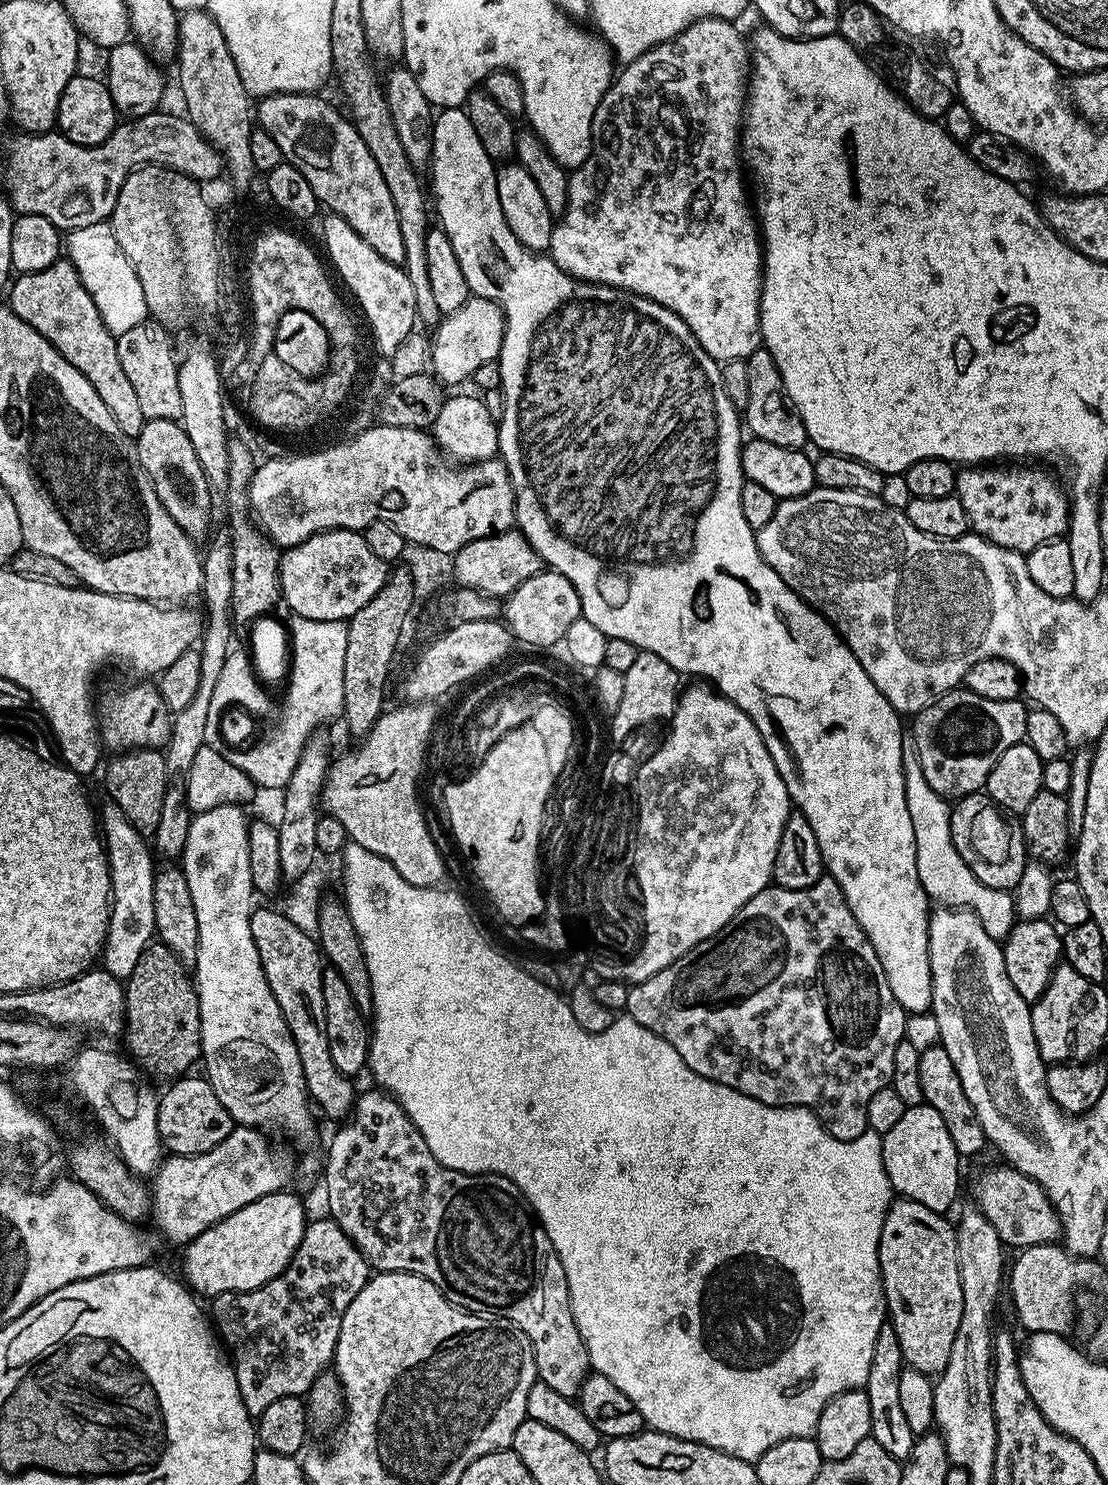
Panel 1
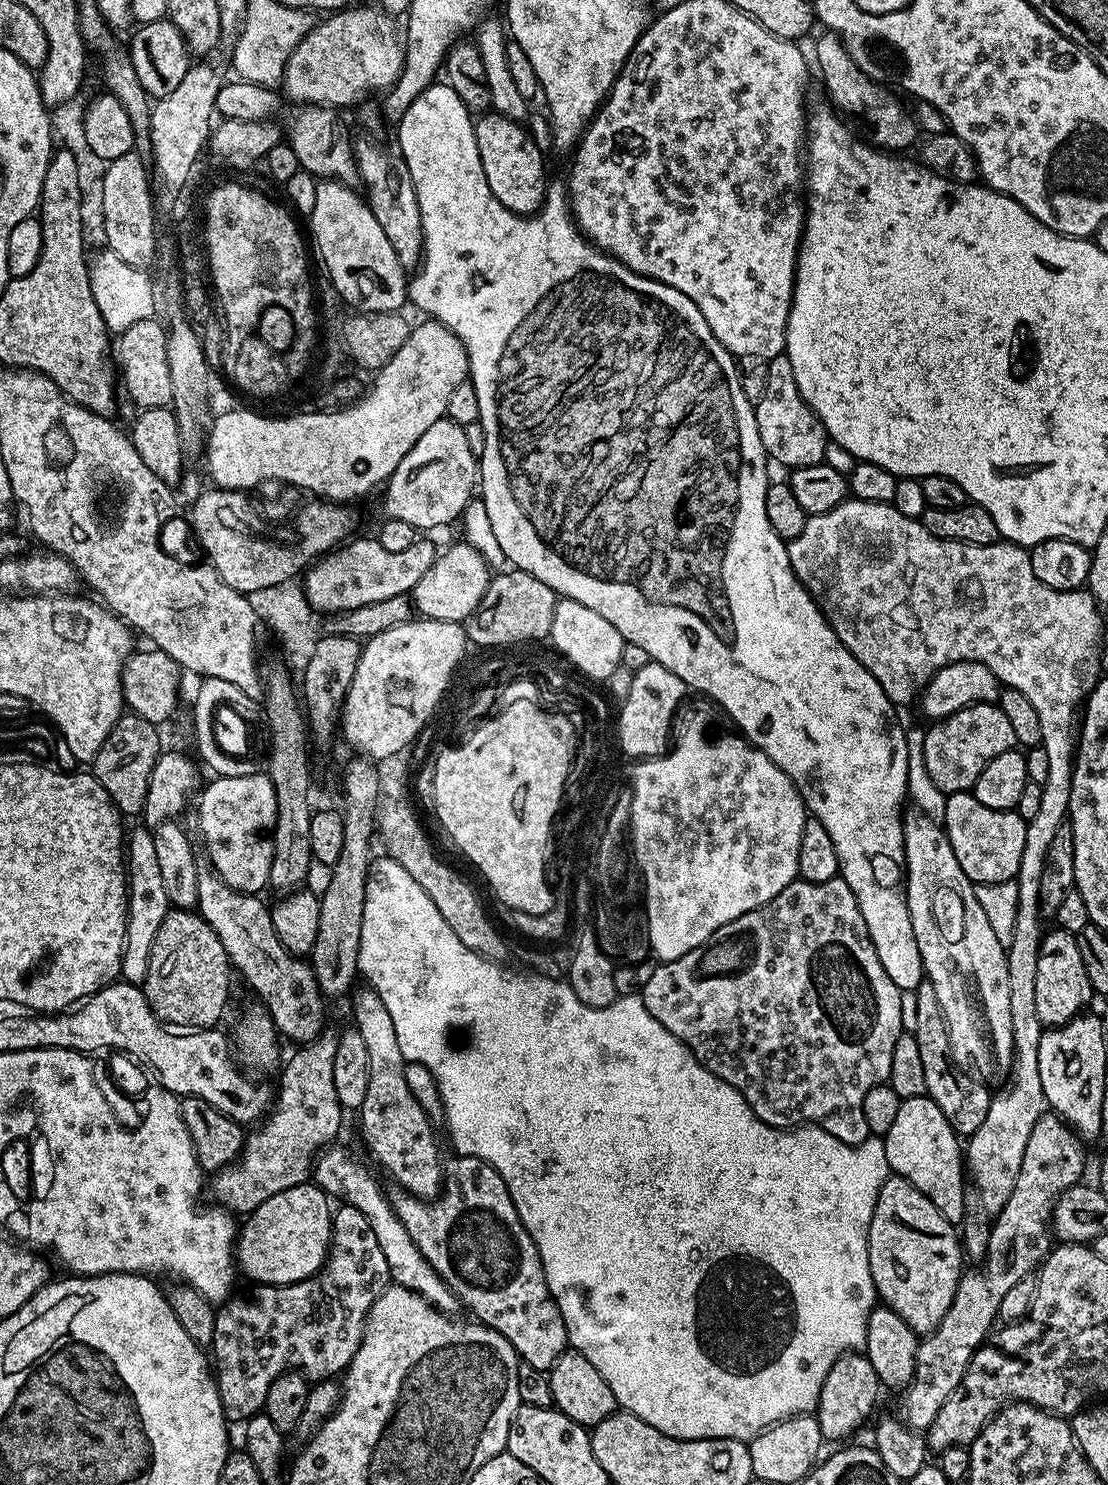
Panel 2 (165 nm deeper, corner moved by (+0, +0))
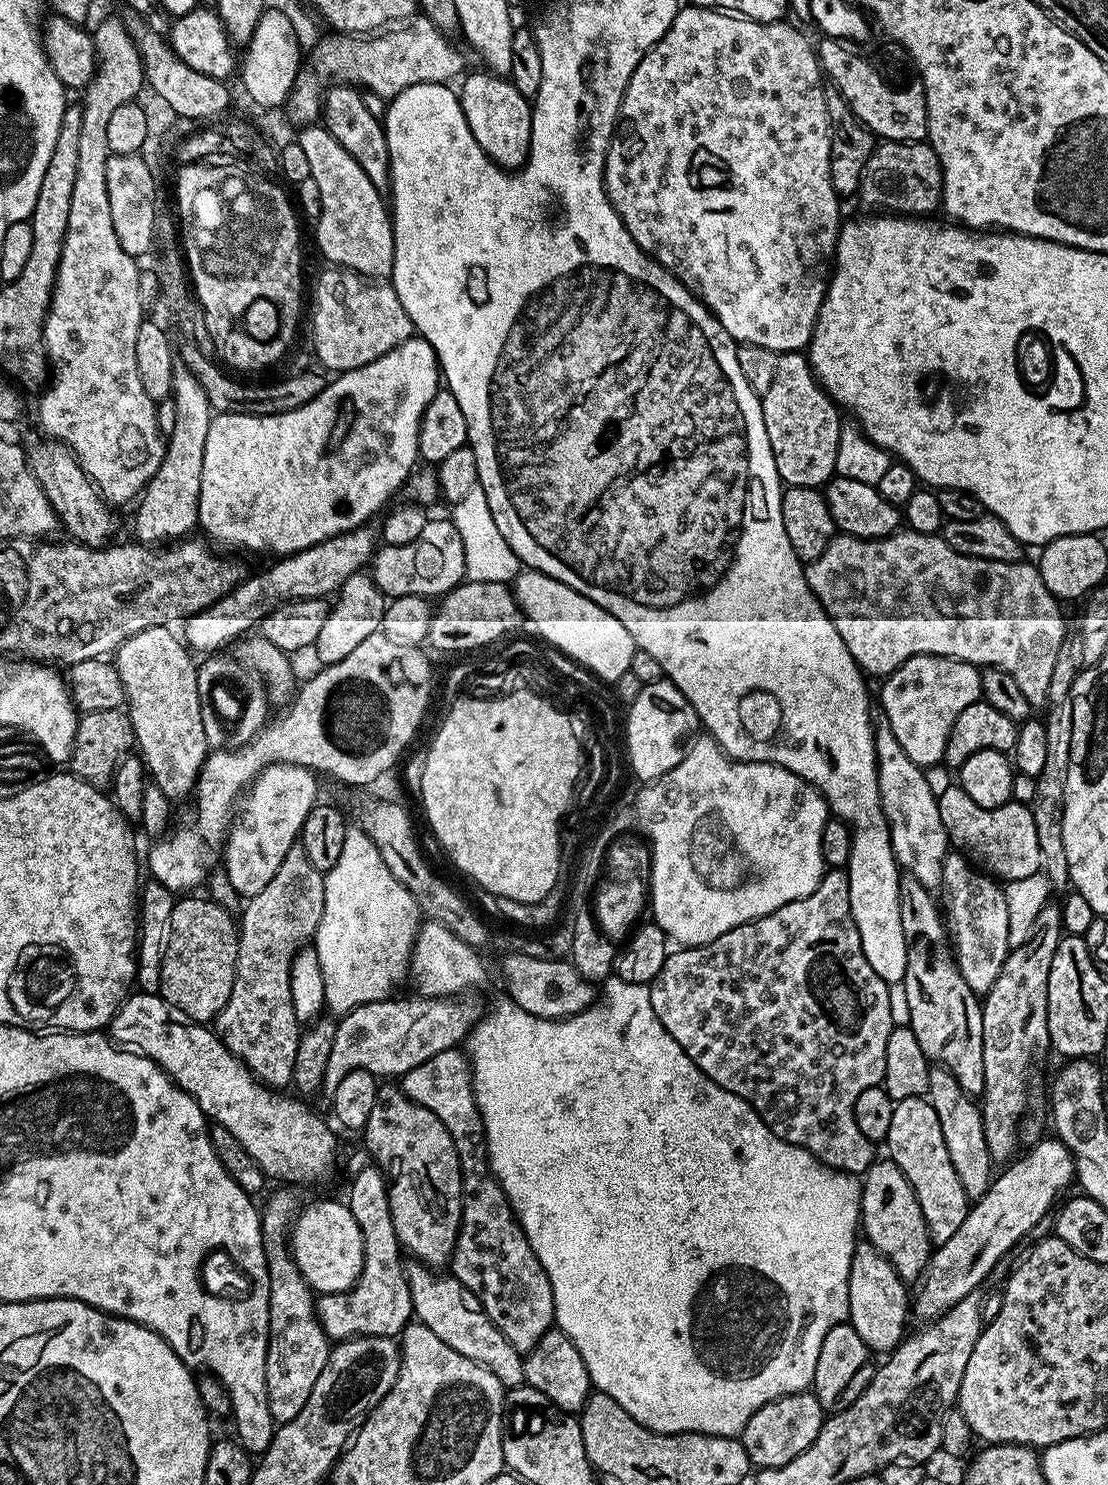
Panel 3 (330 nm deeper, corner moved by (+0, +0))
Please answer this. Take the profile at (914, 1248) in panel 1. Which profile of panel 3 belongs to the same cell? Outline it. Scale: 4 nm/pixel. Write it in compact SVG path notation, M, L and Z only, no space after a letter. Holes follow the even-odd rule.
M877 1158L863 1173L860 1189L860 1219L867 1243L878 1249L906 1282L919 1281L932 1257L934 1245L922 1206L902 1170L891 1158ZM884 1159L884 1160L883 1160Z

